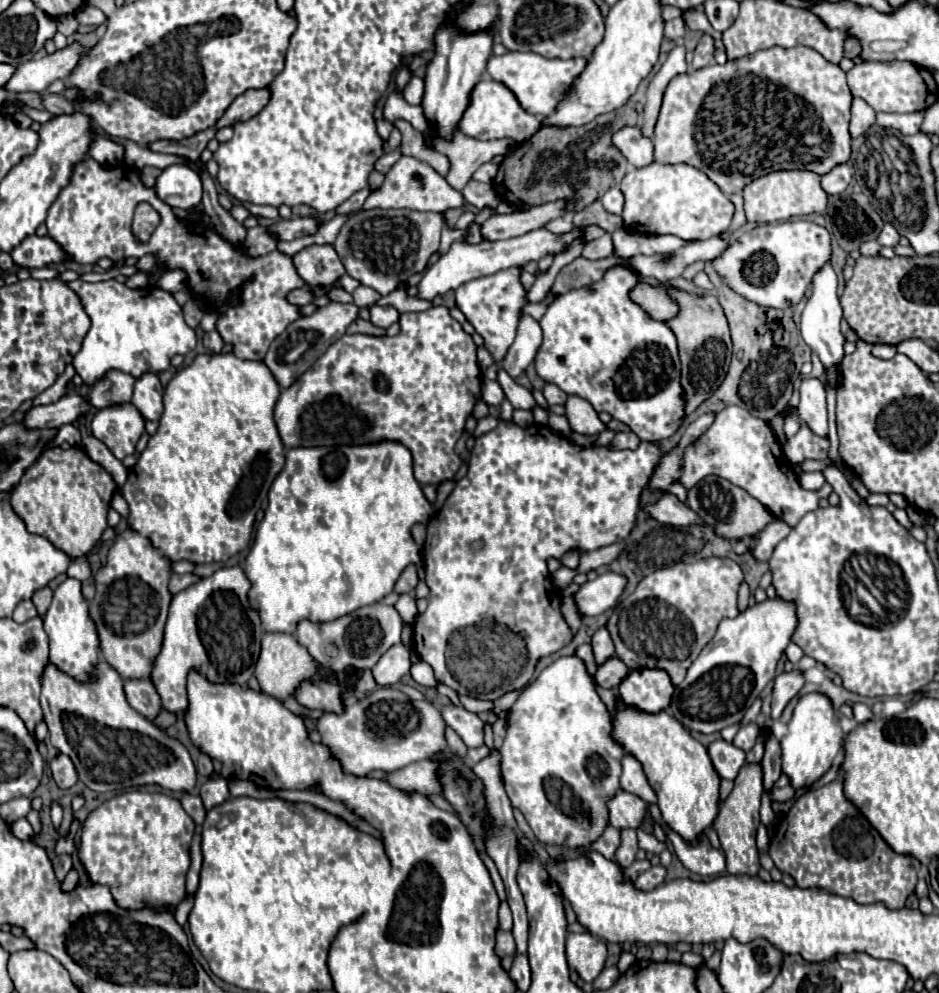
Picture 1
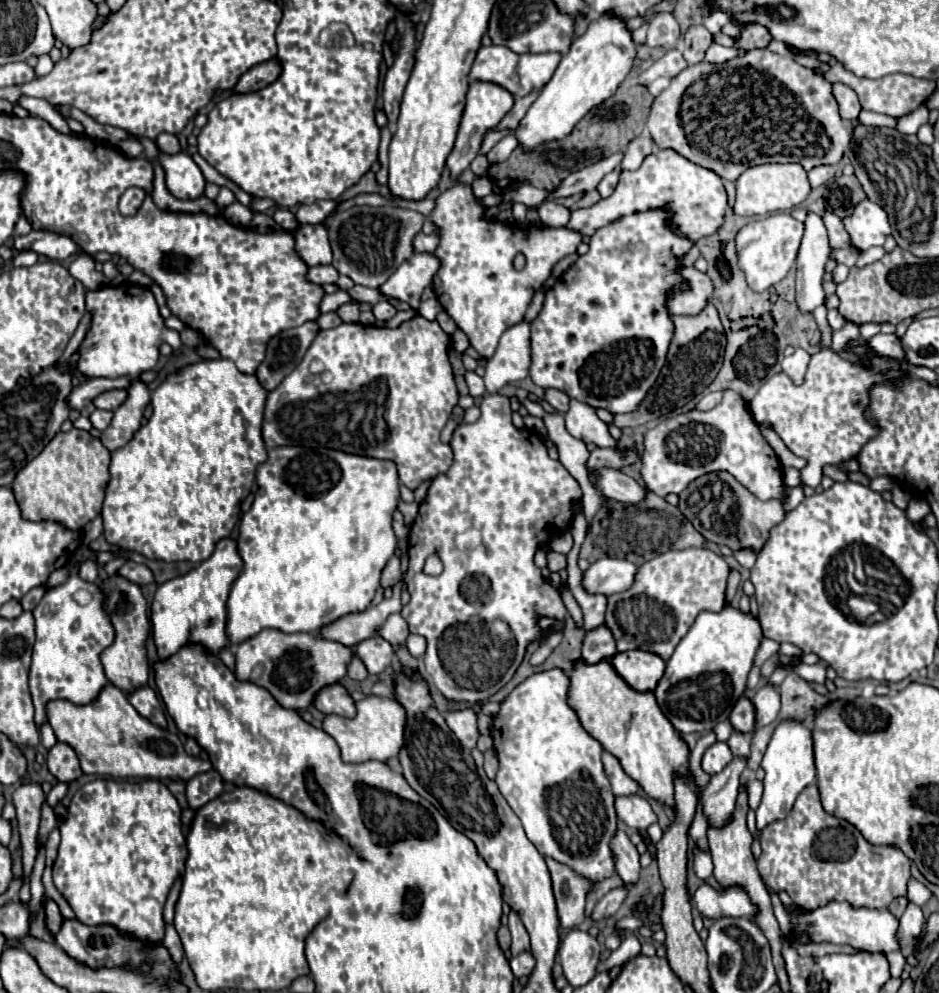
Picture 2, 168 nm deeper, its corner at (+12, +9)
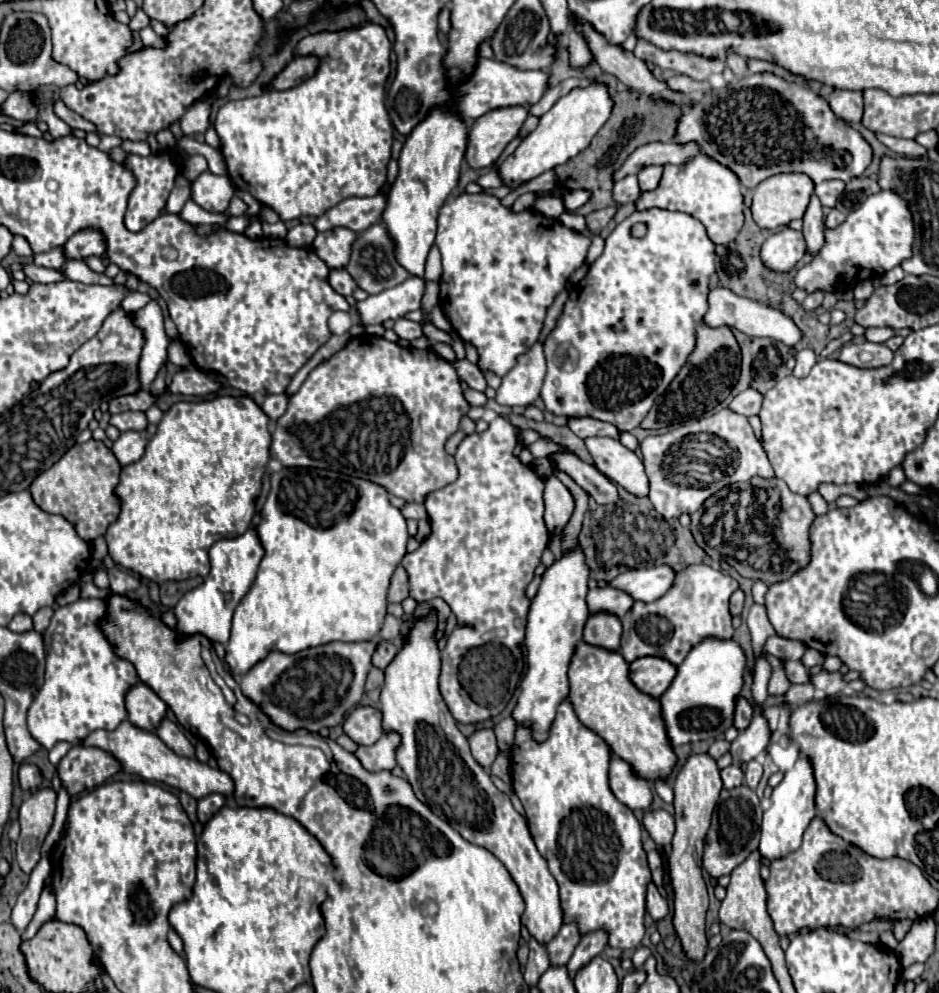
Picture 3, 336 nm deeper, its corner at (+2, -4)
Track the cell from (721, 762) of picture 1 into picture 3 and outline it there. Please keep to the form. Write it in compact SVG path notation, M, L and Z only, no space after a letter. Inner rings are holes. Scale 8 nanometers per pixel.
M730 764L730 766L722 768L720 776L722 776L724 788L728 788L728 790L732 790L732 788L736 788L736 786L740 786L744 782L744 774L742 774L740 766L736 766L736 764Z

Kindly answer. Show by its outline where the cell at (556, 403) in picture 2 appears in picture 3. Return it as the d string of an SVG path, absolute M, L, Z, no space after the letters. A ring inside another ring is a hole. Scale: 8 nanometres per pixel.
M572 416L568 418L568 428L580 436L580 438L588 438L588 436L610 436L610 438L618 438L618 428L614 428L612 424L606 424L602 420L594 420L590 416Z

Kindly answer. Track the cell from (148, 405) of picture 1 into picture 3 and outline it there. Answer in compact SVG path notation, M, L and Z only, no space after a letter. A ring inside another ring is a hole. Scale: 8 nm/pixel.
M128 430L128 432L122 432L120 438L114 442L112 452L116 454L118 462L122 466L126 466L126 464L132 464L144 456L146 444L148 444L146 430L140 430L140 432Z

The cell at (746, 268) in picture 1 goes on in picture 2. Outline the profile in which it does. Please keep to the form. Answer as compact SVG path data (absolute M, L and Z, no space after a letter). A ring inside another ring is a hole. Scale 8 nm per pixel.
M788 213L768 215L766 219L752 221L740 229L740 233L736 235L738 265L744 271L748 285L754 291L766 291L770 285L774 285L786 277L786 273L790 271L790 267L796 261L802 233L804 233L804 225Z

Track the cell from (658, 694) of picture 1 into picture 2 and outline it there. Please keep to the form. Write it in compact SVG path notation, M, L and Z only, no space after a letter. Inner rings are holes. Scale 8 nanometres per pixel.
M624 651L612 657L618 675L636 691L654 691L664 675L664 659L650 651Z

